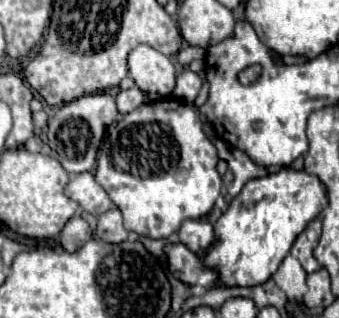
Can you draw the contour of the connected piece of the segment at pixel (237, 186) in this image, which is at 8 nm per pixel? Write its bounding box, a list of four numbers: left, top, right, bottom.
[222,149,258,197]

